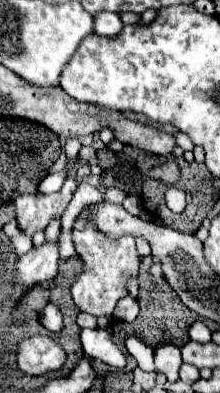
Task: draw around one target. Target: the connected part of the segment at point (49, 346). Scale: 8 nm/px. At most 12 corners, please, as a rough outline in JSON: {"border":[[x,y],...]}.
{"border":[[51,336],[17,346],[17,364],[31,376],[59,370],[65,350]]}

